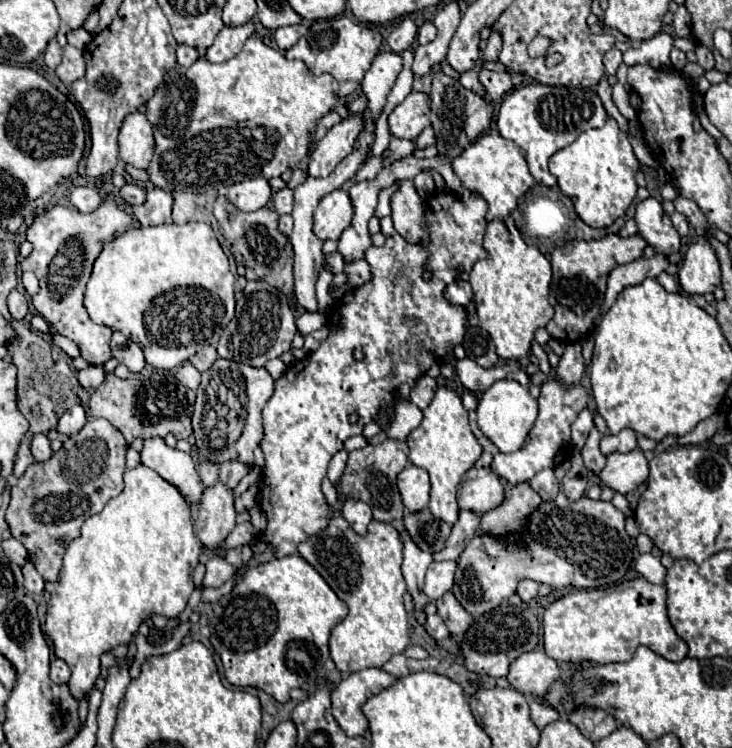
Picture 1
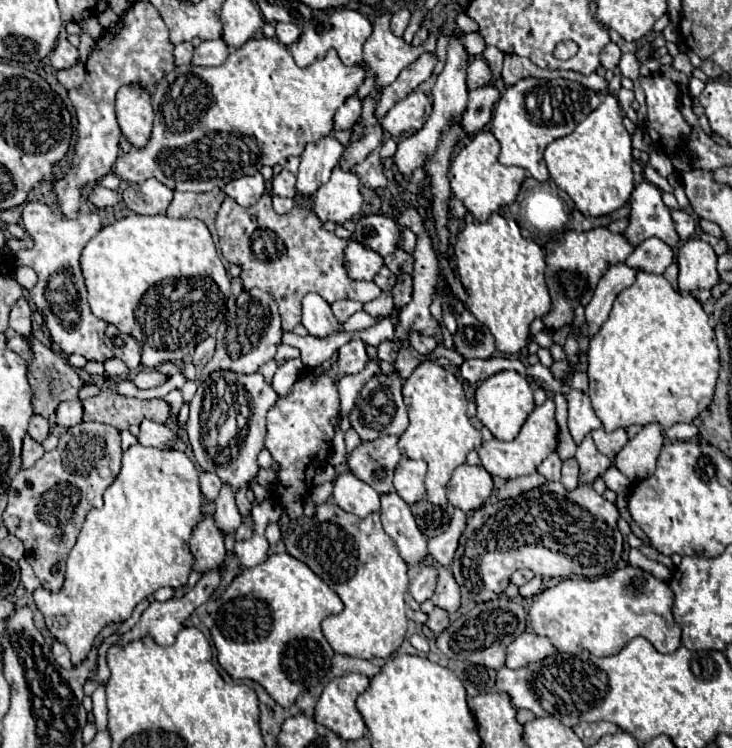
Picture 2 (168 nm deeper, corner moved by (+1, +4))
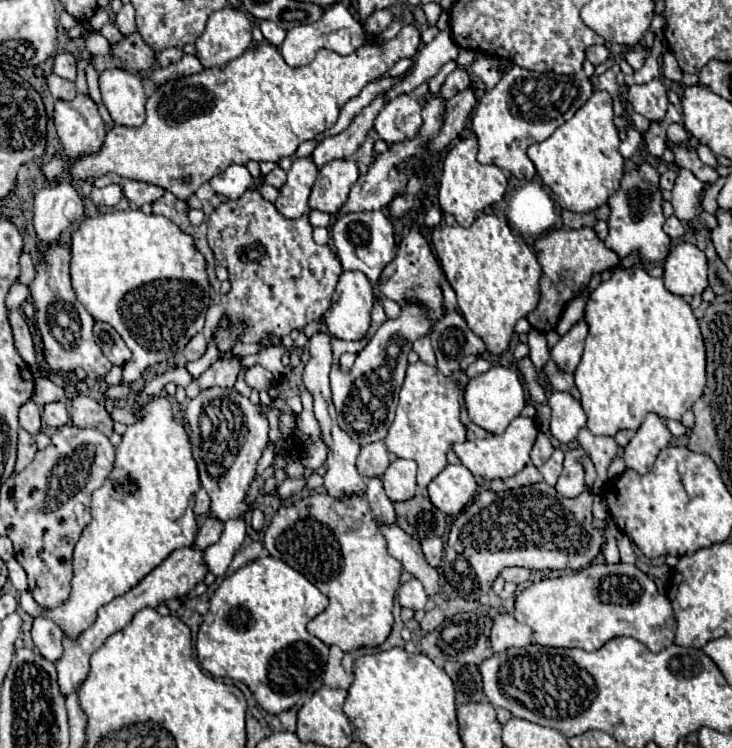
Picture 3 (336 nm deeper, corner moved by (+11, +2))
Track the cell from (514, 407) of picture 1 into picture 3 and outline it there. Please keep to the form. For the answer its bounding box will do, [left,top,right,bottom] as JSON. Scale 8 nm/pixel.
[464,365,526,435]

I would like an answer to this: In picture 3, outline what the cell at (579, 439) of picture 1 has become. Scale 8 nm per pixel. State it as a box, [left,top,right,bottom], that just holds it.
[548,391,586,443]

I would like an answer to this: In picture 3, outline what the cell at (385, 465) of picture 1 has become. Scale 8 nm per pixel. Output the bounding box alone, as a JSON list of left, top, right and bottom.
[356,441,390,477]

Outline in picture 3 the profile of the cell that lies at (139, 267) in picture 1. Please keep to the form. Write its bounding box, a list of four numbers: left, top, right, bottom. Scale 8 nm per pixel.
[70,209,210,383]

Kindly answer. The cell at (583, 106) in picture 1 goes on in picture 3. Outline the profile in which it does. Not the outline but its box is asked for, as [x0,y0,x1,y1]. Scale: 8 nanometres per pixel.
[472,65,594,181]

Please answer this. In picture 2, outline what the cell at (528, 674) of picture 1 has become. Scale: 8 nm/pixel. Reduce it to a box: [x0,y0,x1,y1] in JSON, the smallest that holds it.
[506,633,554,669]

